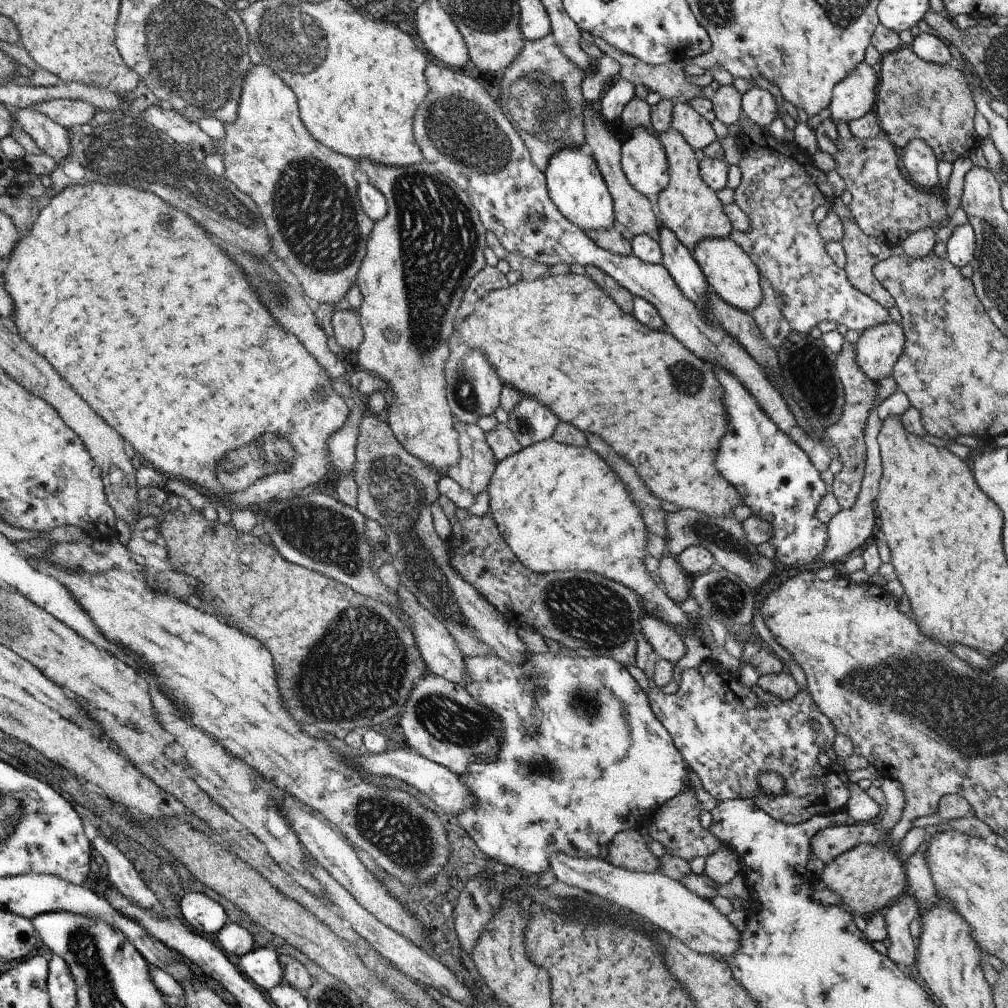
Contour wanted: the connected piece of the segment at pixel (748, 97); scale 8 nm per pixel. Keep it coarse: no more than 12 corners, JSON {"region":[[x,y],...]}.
{"region":[[768,89],[741,95],[742,114],[759,128],[779,116]]}

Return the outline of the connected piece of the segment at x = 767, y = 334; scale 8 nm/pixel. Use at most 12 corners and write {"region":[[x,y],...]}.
{"region":[[760,274],[763,297],[752,310],[761,335],[780,348],[792,328],[783,300]]}

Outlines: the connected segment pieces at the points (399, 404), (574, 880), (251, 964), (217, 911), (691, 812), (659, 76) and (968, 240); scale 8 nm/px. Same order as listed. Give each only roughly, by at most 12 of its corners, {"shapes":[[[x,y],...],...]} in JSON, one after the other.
{"shapes":[[[359,160],[388,208],[355,282],[359,368],[441,476],[460,458],[445,360],[487,264],[432,163]],[[556,853],[556,878],[618,904],[703,955],[739,932],[679,880]],[[254,948],[238,967],[262,991],[282,982],[276,952]],[[201,892],[180,900],[196,933],[217,934],[228,923],[224,908]],[[692,786],[660,805],[649,835],[690,862],[722,843],[700,825]],[[603,38],[594,44],[620,63],[621,78],[662,99],[691,102],[703,95],[682,63],[651,65]],[[970,223],[954,228],[946,258],[959,269],[971,264],[975,232]]]}

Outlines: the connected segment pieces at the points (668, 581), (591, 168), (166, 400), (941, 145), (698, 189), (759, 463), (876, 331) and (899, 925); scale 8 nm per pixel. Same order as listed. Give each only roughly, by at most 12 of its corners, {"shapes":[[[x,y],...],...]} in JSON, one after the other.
{"shapes":[[[677,556],[659,560],[665,593],[676,603],[691,594],[692,577]],[[588,148],[548,161],[550,198],[584,232],[616,225]],[[156,193],[45,202],[20,336],[230,509],[316,484],[351,408]],[[884,54],[875,100],[902,150],[968,158],[982,138],[961,67]],[[671,126],[660,223],[692,253],[733,226],[702,180],[695,150]],[[733,374],[716,468],[771,522],[775,560],[823,555],[827,494],[808,455]],[[884,321],[860,333],[856,356],[878,382],[892,374],[903,328]],[[904,892],[882,911],[890,938],[888,956],[910,965],[916,943],[910,922],[920,914]]]}

